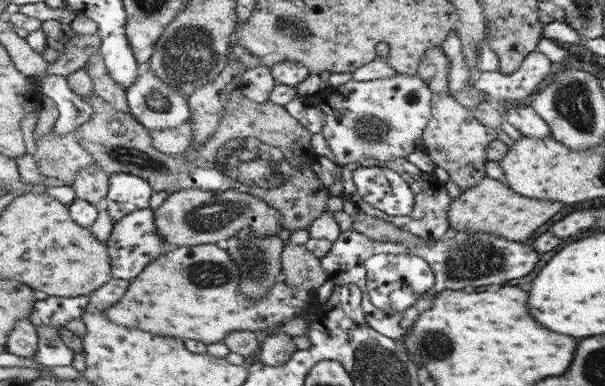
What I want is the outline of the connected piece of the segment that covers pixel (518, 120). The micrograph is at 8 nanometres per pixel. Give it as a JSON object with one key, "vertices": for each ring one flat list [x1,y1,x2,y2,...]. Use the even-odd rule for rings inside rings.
{"vertices":[[510,105,506,107,506,120,519,130,526,138,538,138,544,140,551,136,547,122,536,114,531,106]]}

